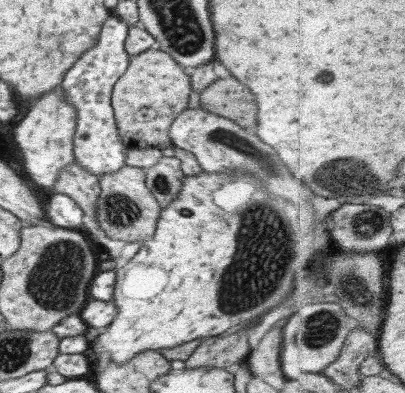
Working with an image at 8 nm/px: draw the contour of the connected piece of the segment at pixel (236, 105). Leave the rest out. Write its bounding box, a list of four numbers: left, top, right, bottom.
[200,78,256,131]

